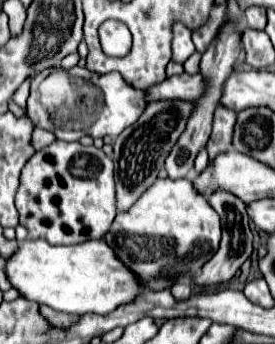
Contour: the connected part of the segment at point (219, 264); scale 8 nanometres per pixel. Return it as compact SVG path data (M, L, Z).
M212 192L210 196L206 196L206 200L210 202L210 206L220 214L222 220L222 242L218 252L204 264L202 274L196 278L198 286L212 286L212 284L220 284L230 280L238 268L244 264L244 260L252 254L252 230L250 230L250 220L248 220L248 212L246 212L246 204L238 198L232 196L232 192Z

